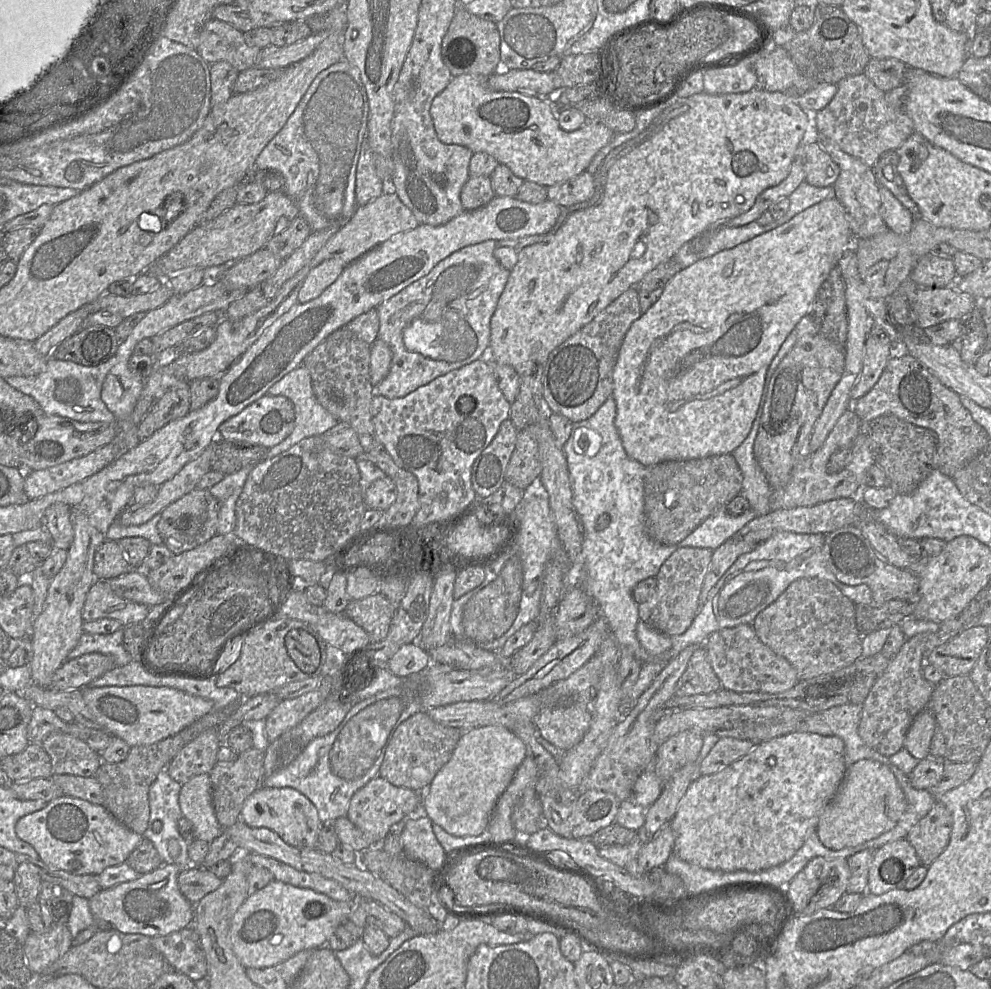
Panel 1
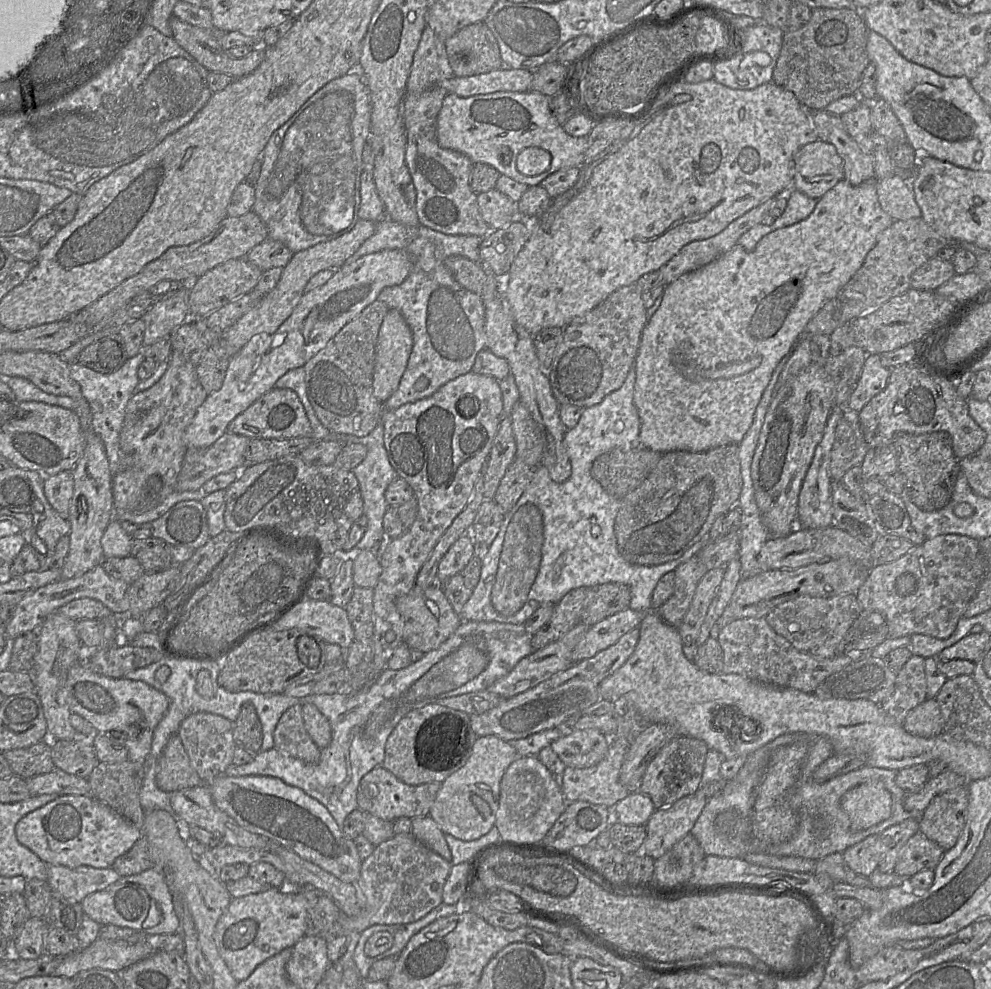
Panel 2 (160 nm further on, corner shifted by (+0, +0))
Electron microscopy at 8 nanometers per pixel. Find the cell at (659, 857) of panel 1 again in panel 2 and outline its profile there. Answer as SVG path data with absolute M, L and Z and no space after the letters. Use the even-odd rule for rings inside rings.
M700 782L700 788L694 794L655 810L646 823L646 838L641 854L656 860L667 853L691 832L708 800Z

